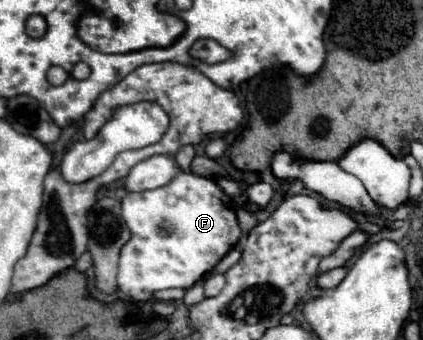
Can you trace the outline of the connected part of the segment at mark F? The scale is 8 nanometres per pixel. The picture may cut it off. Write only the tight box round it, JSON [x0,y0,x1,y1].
[117,172,241,302]

